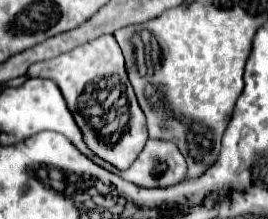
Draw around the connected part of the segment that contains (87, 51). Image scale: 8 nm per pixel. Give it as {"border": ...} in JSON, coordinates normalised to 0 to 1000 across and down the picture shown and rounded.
{"border":[[[414,155],[354,174],[213,265],[138,283],[108,301],[101,347],[183,356],[220,393],[287,575],[310,594],[310,648],[325,648],[354,712],[384,721],[437,776],[474,776],[474,758],[489,758],[526,703],[541,667],[534,648],[549,648],[541,521],[526,511],[481,384],[451,219]]]}

